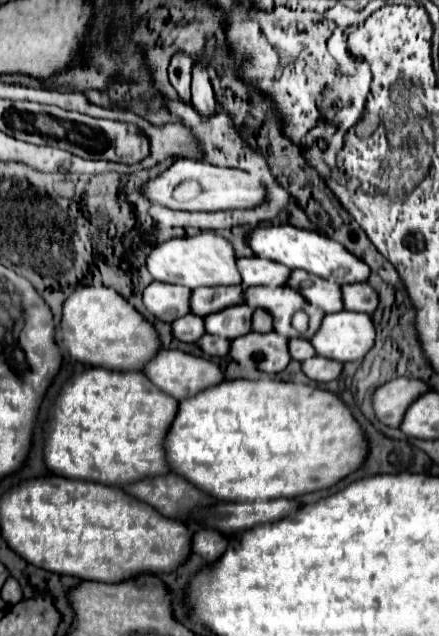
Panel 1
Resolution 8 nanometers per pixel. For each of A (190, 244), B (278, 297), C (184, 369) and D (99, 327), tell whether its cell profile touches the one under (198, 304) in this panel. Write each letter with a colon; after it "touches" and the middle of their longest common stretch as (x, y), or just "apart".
A: touches (216, 285)
B: touches (241, 294)
C: apart
D: apart

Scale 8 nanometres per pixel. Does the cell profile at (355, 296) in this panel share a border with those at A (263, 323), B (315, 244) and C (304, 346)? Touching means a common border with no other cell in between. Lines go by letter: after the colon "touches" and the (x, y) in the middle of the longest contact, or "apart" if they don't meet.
A: apart
B: touches (354, 282)
C: apart

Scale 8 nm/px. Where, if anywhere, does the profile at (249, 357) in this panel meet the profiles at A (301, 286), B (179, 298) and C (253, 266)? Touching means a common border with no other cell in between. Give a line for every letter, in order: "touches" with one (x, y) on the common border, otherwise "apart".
A: apart
B: apart
C: apart

